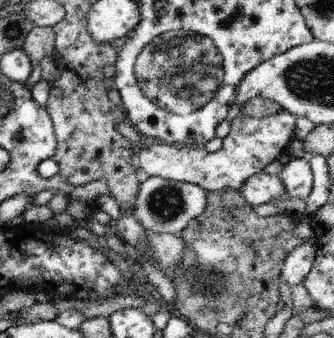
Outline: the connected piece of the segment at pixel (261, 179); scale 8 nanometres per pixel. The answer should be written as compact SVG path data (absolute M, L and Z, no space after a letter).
M258 173L246 179L240 189L245 201L252 207L264 205L268 201L280 201L287 196L284 183L276 174Z

